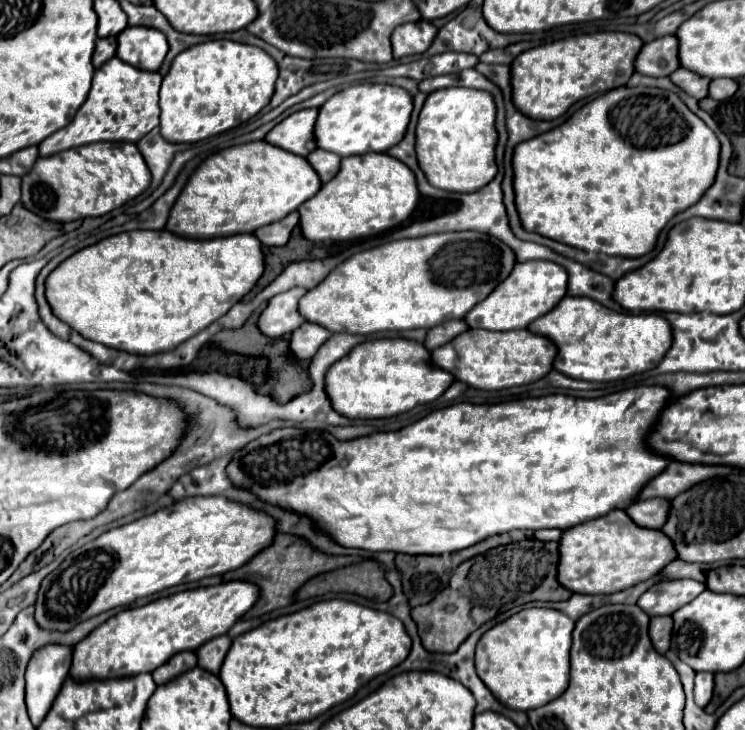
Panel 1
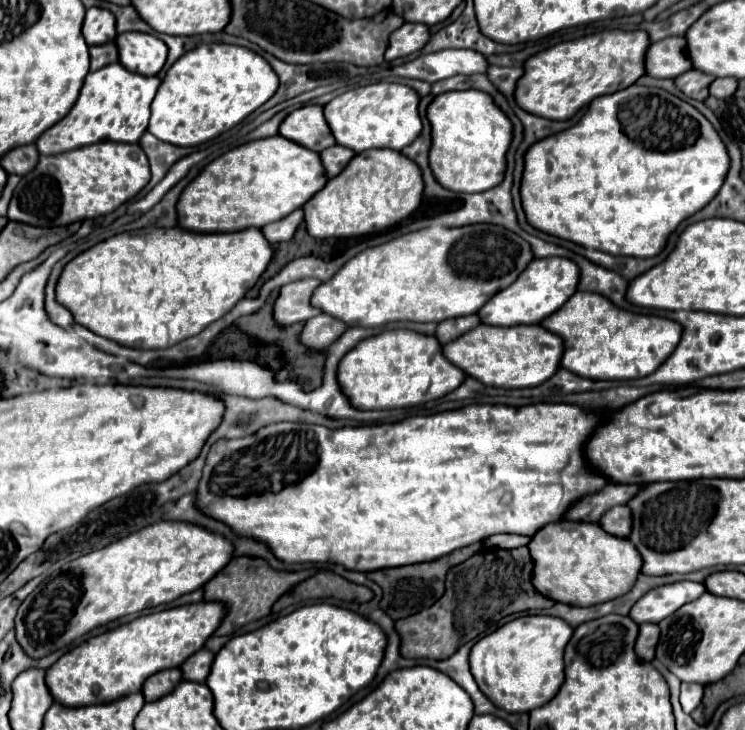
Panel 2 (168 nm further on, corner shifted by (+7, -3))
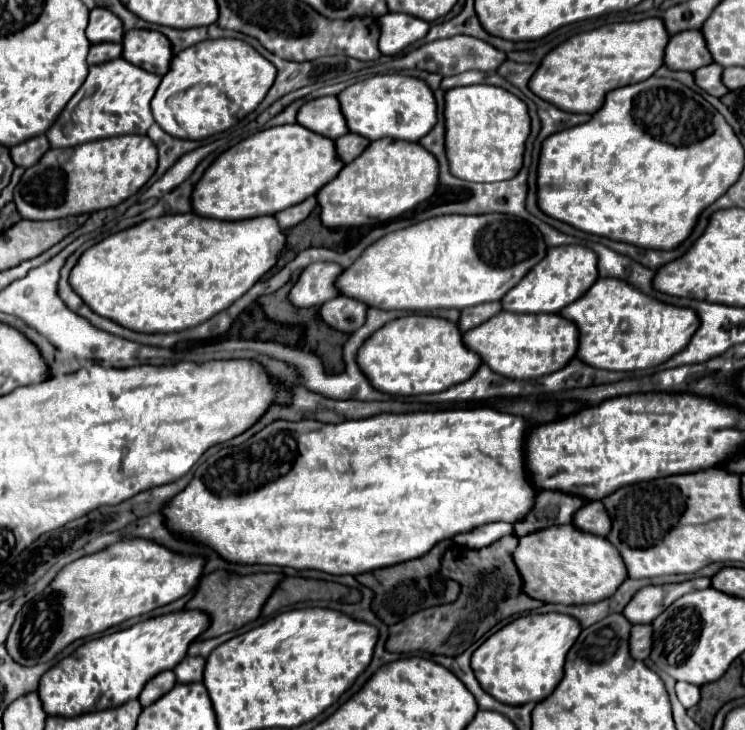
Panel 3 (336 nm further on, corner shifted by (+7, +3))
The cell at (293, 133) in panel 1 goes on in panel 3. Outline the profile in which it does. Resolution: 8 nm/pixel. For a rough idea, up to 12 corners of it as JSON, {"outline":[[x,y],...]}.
{"outline":[[337,96],[305,102],[297,124],[331,140],[349,132]]}

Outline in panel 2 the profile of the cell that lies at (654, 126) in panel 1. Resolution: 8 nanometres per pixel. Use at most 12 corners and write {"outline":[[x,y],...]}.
{"outline":[[667,90],[527,150],[529,224],[649,258],[729,172]]}

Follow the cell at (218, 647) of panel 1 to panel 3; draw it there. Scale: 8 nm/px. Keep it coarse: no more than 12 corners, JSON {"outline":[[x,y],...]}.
{"outline":[[187,656],[173,668],[177,682],[201,682],[205,658]]}

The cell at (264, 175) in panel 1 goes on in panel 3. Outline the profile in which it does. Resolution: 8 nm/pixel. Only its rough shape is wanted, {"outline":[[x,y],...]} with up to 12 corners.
{"outline":[[299,124],[225,150],[191,194],[203,218],[277,214],[331,182],[335,144]]}

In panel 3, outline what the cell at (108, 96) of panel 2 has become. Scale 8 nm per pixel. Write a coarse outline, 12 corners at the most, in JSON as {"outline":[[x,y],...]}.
{"outline":[[123,58],[87,80],[47,130],[51,148],[147,134],[161,76]]}

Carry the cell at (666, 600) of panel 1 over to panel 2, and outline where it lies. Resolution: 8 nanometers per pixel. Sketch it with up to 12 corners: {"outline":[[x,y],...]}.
{"outline":[[699,582],[653,588],[635,602],[629,616],[637,624],[659,624],[683,604],[699,598]]}

